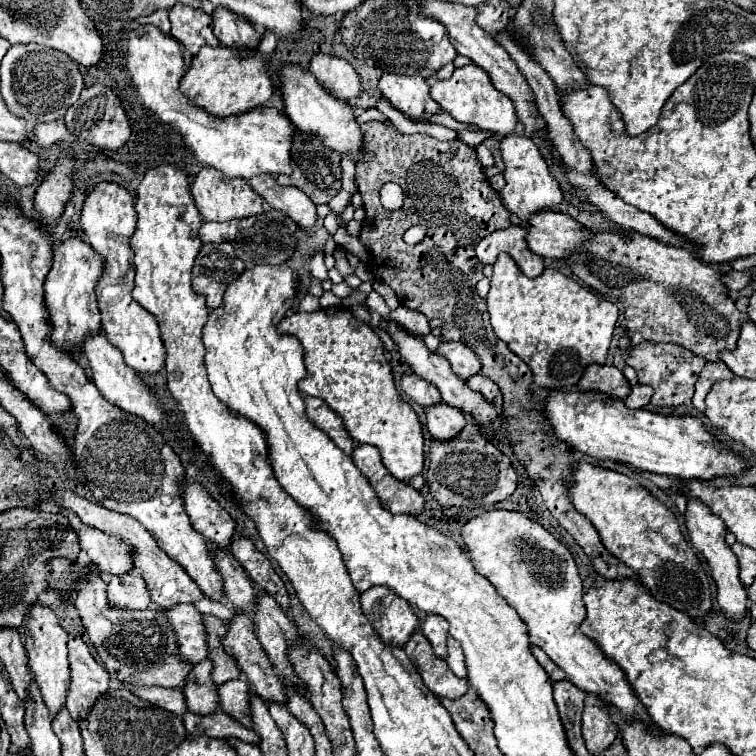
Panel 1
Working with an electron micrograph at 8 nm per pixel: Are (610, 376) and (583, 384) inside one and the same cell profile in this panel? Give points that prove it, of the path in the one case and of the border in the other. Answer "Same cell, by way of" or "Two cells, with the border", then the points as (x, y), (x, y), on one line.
Same cell, by way of (597, 384)

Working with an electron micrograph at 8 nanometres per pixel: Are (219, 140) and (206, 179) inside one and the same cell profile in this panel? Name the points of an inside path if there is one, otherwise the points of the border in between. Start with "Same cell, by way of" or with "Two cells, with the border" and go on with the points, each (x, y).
Two cells, with the border (205, 166), (217, 169), (218, 171), (220, 171), (220, 173), (222, 173), (224, 177), (241, 178), (241, 180), (248, 180)

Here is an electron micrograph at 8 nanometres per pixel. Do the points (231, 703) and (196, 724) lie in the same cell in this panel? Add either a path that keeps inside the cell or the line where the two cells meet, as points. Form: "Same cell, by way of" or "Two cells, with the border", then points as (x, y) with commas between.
Two cells, with the border (219, 709), (224, 711), (224, 713), (227, 713), (230, 717), (236, 719), (236, 721), (239, 721), (242, 725), (244, 725), (244, 727), (252, 729)

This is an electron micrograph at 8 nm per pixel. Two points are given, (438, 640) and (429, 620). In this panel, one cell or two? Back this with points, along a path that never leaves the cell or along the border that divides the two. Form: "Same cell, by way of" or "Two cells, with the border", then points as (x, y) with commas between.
Same cell, by way of (440, 633)

